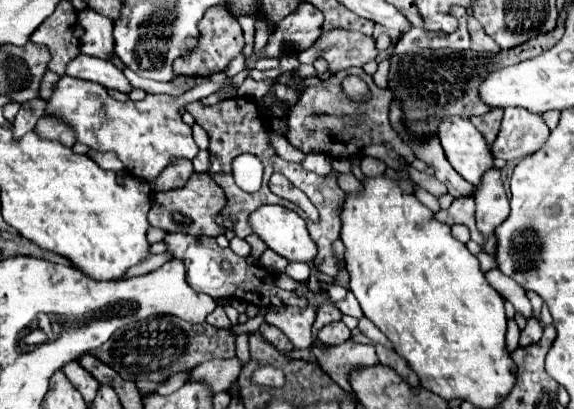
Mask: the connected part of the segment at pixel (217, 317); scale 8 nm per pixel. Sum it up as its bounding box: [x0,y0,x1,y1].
[207,306,233,328]

